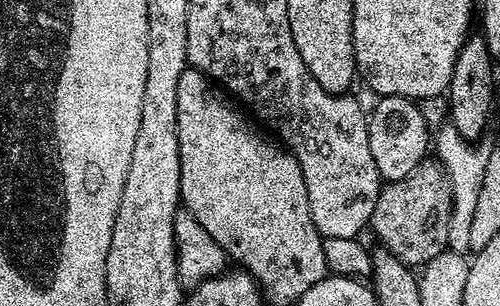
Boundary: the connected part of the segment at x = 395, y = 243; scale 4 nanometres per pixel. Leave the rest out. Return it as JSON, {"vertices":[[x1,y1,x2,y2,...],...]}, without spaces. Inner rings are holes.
{"vertices":[[424,158,405,178,384,183,379,189,377,206,371,215,370,231,375,231,378,243,392,252,401,262,412,266,427,264,437,254,448,251,452,243,449,238,449,218,451,217,451,187,442,164,435,158]]}

